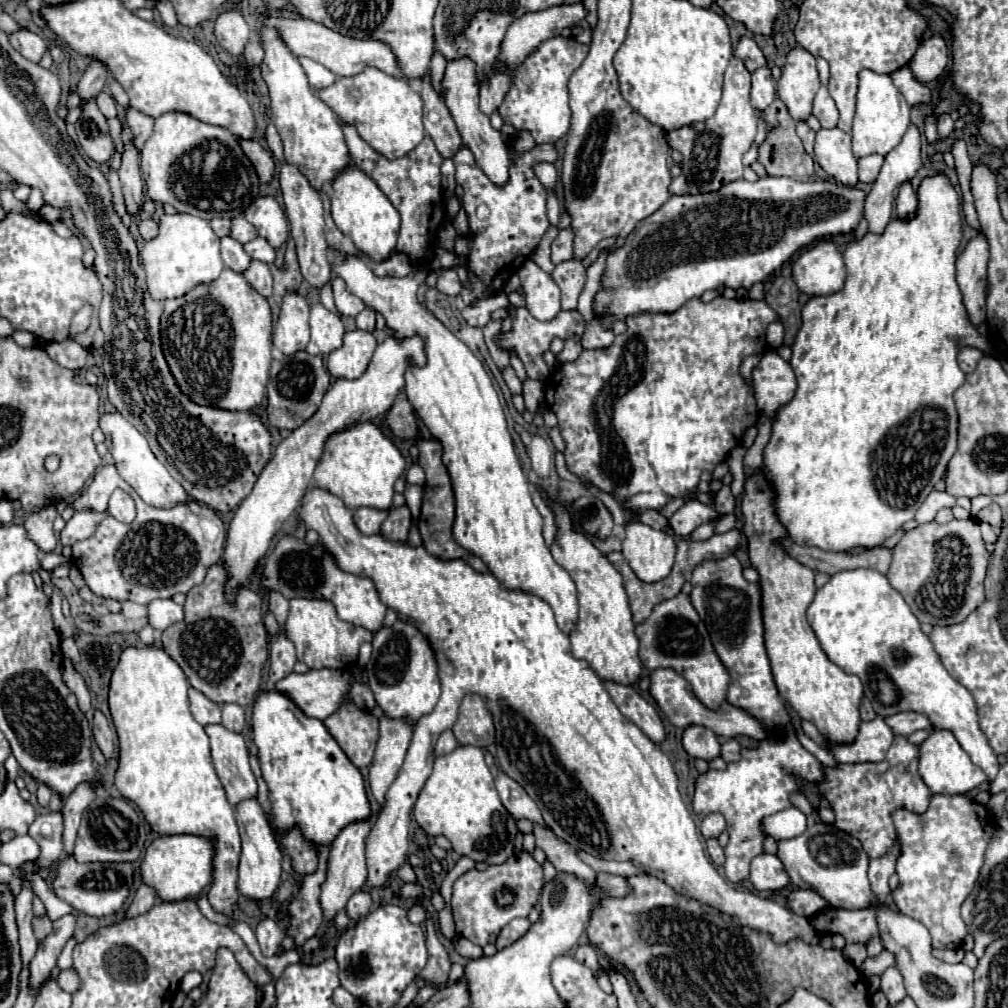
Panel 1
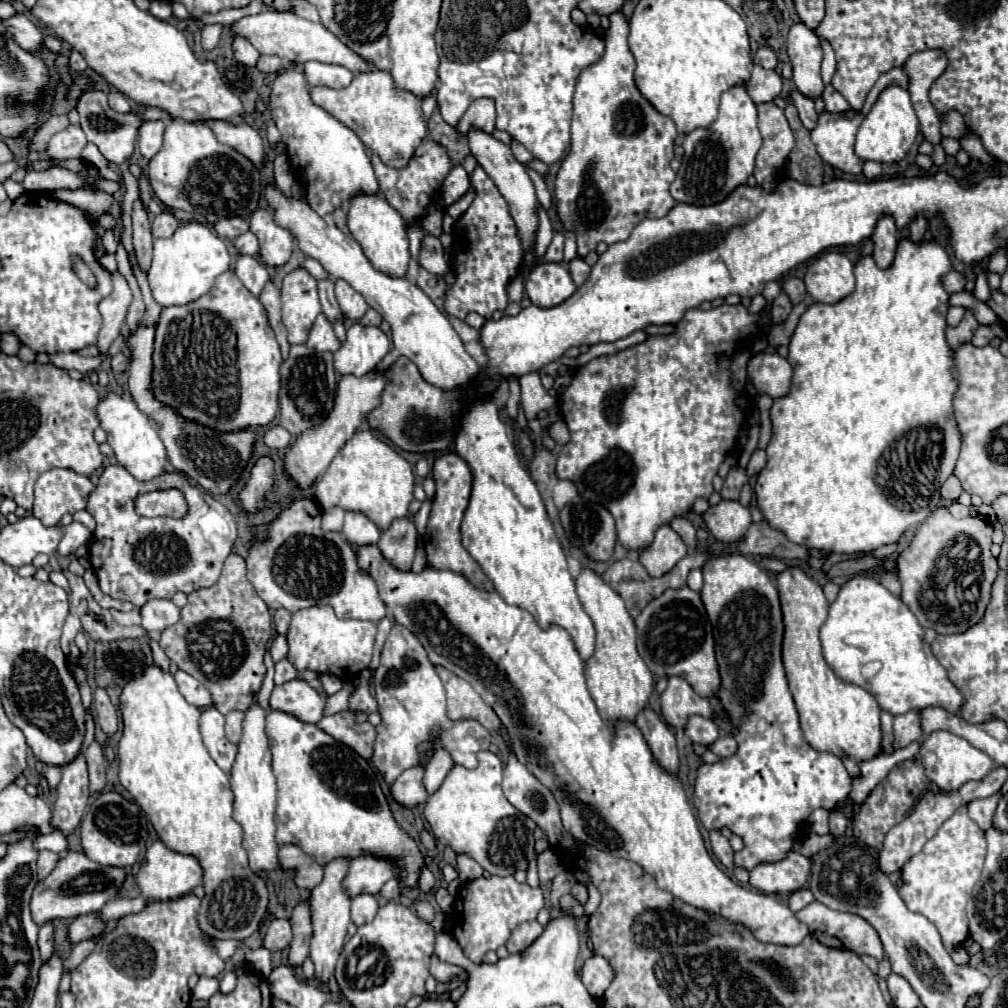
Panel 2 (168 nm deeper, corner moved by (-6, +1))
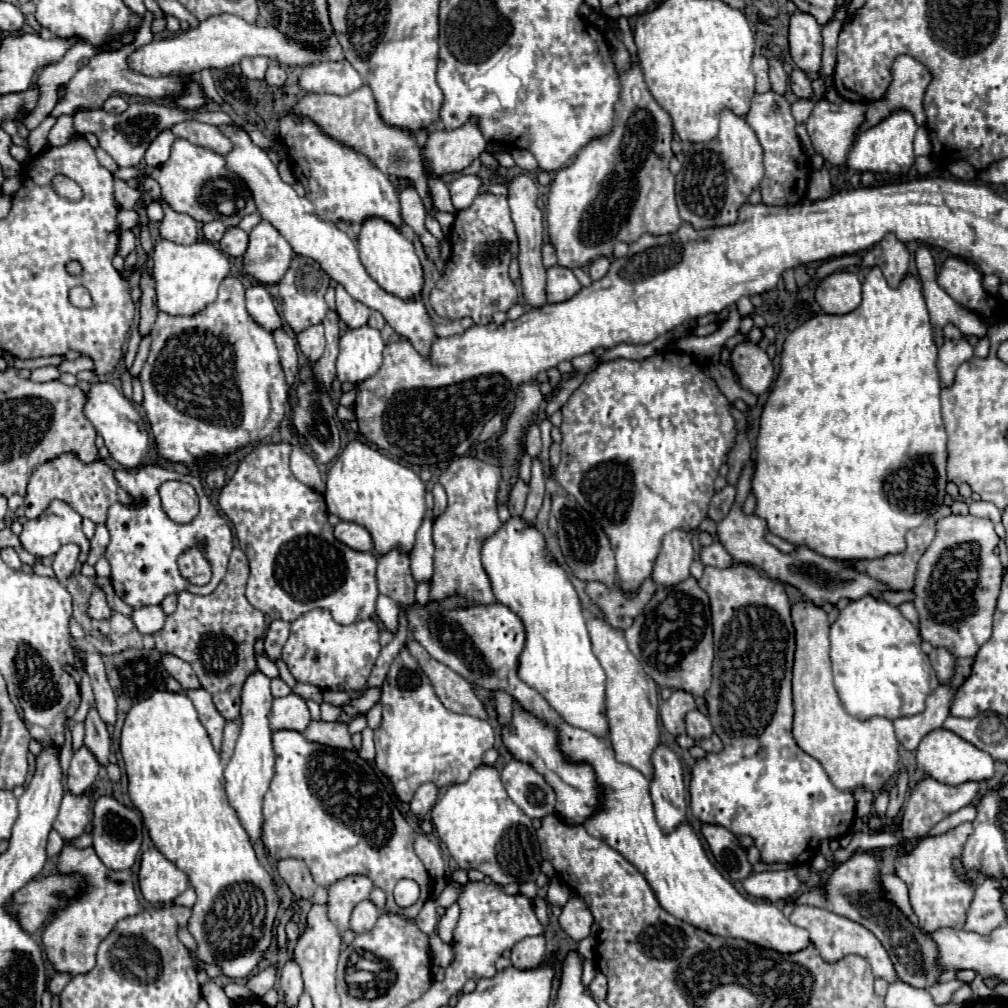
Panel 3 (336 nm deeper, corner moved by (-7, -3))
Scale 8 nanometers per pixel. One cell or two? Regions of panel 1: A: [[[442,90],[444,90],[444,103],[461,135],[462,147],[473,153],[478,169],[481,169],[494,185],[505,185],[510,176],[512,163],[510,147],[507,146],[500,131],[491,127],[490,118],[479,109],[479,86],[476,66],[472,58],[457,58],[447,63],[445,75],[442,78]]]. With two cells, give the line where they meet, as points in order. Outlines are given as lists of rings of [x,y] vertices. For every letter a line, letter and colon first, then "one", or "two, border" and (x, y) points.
A: one

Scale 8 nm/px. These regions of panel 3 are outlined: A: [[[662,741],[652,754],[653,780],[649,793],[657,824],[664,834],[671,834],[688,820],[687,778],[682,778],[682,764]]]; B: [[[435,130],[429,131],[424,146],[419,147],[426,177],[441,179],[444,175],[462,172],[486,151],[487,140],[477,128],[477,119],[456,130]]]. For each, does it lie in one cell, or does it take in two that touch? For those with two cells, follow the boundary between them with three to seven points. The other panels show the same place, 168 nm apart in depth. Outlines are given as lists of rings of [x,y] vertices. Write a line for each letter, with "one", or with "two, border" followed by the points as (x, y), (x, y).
A: one
B: one

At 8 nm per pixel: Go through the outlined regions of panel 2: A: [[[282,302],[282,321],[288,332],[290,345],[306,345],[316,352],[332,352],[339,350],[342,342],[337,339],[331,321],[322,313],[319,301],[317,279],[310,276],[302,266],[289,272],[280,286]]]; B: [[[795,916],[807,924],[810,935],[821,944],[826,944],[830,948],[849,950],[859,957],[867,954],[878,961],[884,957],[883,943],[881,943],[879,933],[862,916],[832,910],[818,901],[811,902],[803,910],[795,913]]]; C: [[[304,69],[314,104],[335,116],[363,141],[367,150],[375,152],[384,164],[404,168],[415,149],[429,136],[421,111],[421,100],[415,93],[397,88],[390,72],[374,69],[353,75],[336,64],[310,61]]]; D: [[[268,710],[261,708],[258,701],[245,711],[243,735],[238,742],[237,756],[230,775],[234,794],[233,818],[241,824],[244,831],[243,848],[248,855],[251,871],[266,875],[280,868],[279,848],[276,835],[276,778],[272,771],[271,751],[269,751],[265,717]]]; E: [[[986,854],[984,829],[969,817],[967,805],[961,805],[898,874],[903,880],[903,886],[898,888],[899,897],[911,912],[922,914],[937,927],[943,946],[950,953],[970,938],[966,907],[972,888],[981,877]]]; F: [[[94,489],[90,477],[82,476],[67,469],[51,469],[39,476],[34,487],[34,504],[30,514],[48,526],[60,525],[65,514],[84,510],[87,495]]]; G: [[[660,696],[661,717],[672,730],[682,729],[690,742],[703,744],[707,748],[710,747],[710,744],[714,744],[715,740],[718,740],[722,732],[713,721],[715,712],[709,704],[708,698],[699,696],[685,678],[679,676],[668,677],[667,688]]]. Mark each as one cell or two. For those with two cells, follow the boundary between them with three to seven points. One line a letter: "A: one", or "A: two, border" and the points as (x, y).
A: two, border (321, 313), (315, 318), (310, 327), (306, 344)
B: one
C: two, border (354, 75), (344, 87), (310, 87)
D: one
E: one
F: one
G: two, border (712, 719), (693, 714), (688, 718), (683, 729)

